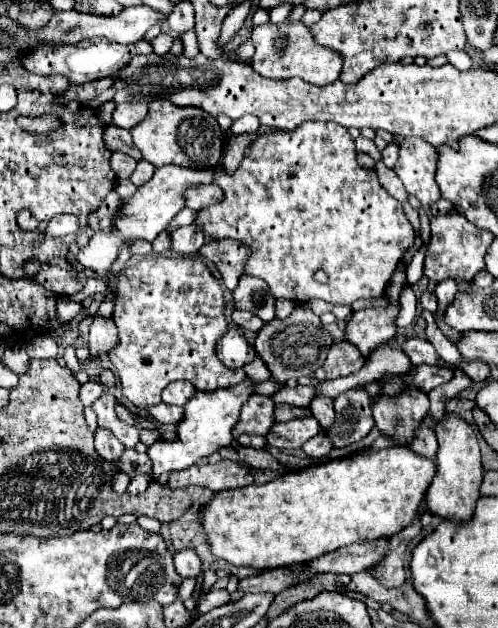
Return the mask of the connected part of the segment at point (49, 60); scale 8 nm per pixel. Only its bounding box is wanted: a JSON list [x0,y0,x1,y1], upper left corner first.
[23,38,153,84]

